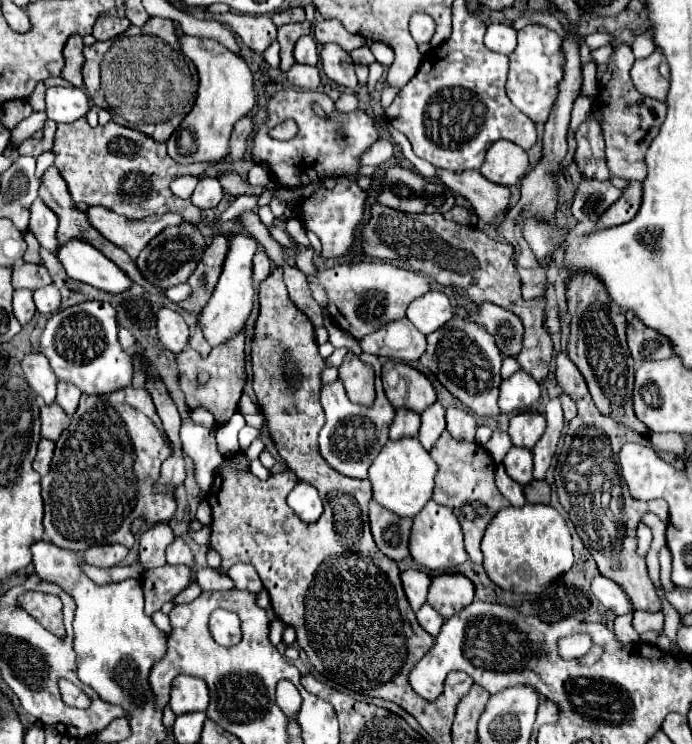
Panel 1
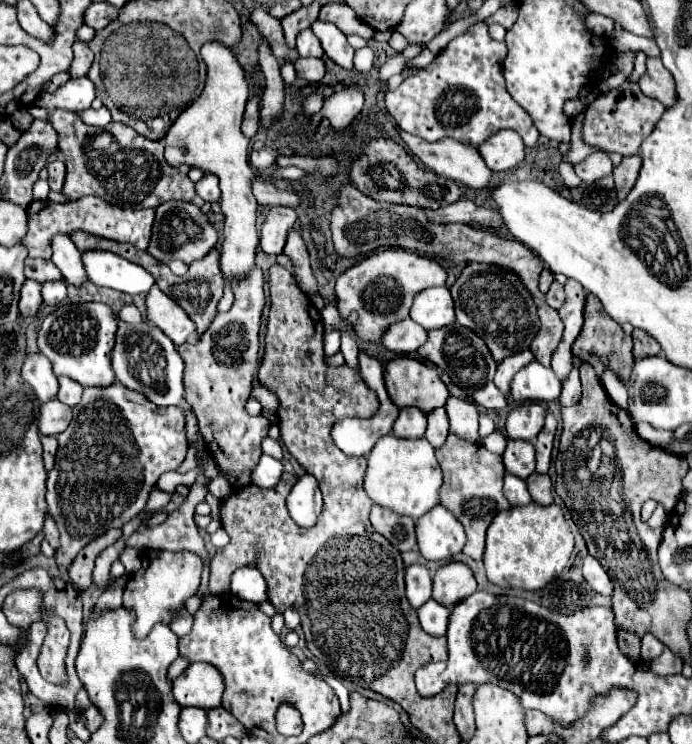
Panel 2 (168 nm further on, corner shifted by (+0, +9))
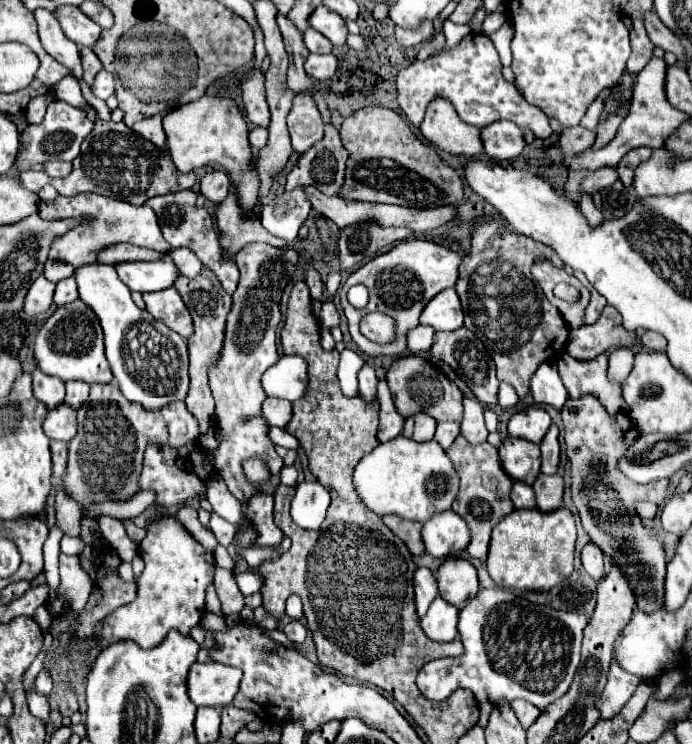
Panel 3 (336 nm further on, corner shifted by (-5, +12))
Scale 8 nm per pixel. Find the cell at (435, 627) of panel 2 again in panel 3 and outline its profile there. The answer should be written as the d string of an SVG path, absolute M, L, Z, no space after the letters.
M436 596L426 616L422 618L422 630L430 640L450 642L456 638L456 620L458 620L458 608L446 604L446 600Z

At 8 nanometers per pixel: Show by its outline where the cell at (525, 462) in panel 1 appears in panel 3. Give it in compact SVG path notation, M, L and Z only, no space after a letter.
M510 436L500 446L500 460L512 480L534 484L540 472L540 446Z

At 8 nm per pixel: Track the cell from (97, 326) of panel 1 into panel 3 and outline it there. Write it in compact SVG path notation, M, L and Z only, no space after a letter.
M82 300L58 306L56 312L46 320L38 332L34 354L42 372L60 380L82 380L82 382L112 382L112 372L104 354L104 332L94 310Z

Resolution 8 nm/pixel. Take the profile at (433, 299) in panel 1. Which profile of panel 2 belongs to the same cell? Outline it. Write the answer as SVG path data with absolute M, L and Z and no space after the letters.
M431 287L421 291L415 297L415 303L411 307L411 319L431 329L447 327L449 323L455 323L455 311L453 311L453 299L447 287Z

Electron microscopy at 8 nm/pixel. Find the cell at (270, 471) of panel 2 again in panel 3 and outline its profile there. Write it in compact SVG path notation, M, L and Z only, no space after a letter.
M284 466L282 472L280 472L280 484L286 484L286 486L296 486L296 478L298 478L298 472L294 466Z

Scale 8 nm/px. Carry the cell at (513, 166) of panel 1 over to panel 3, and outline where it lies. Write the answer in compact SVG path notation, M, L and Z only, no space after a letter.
M500 120L498 124L490 124L490 128L482 128L482 144L488 158L502 162L512 160L520 156L524 150L524 132L506 120Z

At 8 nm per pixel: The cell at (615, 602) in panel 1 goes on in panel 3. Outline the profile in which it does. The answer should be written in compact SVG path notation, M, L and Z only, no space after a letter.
M586 544L582 548L582 566L586 568L586 572L598 582L606 576L606 564L604 564L604 554L598 546L594 544Z

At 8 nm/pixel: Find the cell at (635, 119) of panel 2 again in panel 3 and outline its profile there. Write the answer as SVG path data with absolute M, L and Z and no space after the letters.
M584 126L566 128L566 130L562 130L562 134L558 138L558 146L564 154L578 154L578 152L584 152L592 146L594 136L596 134Z

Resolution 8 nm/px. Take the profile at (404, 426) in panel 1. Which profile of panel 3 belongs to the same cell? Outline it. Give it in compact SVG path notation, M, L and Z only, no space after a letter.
M418 412L404 422L402 436L414 440L414 442L428 442L434 438L436 430L436 420L432 416L426 416L424 412Z

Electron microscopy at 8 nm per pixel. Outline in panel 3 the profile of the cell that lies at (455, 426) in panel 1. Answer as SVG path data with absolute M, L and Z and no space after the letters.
M464 398L464 416L460 422L460 434L470 444L482 444L488 438L484 426L484 406L476 398Z

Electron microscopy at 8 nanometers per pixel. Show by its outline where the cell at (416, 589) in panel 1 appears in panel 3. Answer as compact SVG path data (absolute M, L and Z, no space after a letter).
M418 568L414 574L414 594L416 594L416 610L422 618L430 606L430 602L438 596L438 584L434 574L428 568Z

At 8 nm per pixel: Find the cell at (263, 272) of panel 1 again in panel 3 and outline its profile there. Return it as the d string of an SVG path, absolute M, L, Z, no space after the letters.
M296 188L264 204L260 222L270 234L286 242L292 242L298 236L298 230L306 222L308 214L310 214L310 202L306 200L304 190Z

